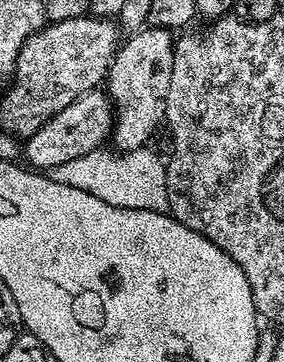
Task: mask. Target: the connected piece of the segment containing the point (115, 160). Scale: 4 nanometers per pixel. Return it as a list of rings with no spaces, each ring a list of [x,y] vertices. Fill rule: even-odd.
[[[99,148],[88,152],[88,156],[76,156],[76,160],[68,160],[68,164],[54,167],[52,176],[58,182],[72,184],[72,188],[84,188],[84,192],[92,192],[104,204],[116,204],[116,208],[140,208],[161,214],[169,211],[168,188],[166,187],[166,162],[151,148],[113,152],[109,154],[106,148]]]

